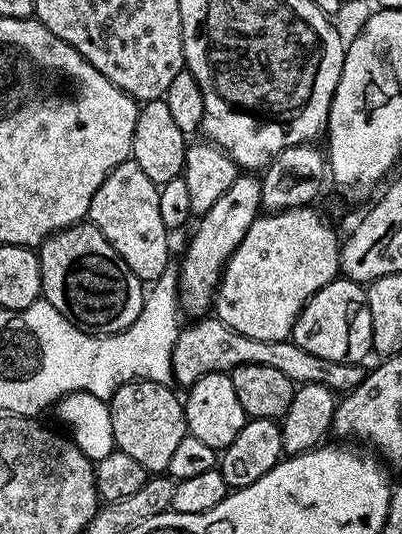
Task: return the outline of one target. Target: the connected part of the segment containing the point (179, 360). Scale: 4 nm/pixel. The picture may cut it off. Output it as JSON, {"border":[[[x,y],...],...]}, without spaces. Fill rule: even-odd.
{"border":[[[206,315],[189,324],[177,336],[173,352],[173,381],[182,387],[195,384],[205,373],[229,373],[240,365],[259,363],[263,367],[275,367],[275,371],[283,371],[283,375],[287,375],[287,379],[297,385],[319,383],[332,389],[334,394],[344,395],[354,389],[367,372],[364,364],[331,363],[331,359],[319,359],[317,355],[303,351],[303,347],[296,345],[292,339],[264,341],[239,335],[239,331],[227,327],[227,323],[220,321],[216,315]]]}

